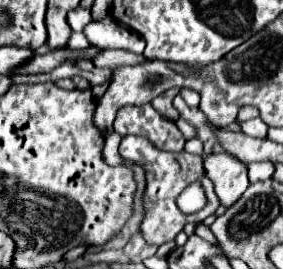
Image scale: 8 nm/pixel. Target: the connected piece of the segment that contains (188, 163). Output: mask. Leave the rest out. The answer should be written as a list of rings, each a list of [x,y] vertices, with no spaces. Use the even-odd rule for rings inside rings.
[[[124,136],[122,144],[120,144],[120,154],[126,160],[132,160],[136,164],[140,164],[146,170],[146,198],[144,198],[144,208],[146,208],[146,216],[140,224],[140,230],[144,234],[144,238],[150,244],[164,244],[174,240],[174,236],[184,228],[186,222],[202,222],[206,216],[214,214],[218,208],[218,196],[214,196],[214,184],[210,184],[210,180],[204,176],[204,166],[202,166],[202,158],[188,154],[188,152],[162,152],[160,148],[154,148],[154,144],[150,144],[144,136]],[[200,180],[206,196],[208,196],[208,204],[194,214],[184,214],[178,204],[176,198],[182,194],[182,190],[194,182]]]

